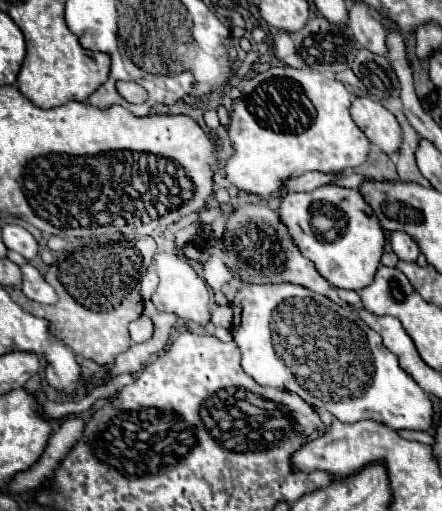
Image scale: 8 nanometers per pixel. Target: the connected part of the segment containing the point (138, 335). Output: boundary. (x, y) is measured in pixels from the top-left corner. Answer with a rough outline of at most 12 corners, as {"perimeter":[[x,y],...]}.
{"perimeter":[[147,316],[129,324],[135,344],[151,338],[153,322]]}

